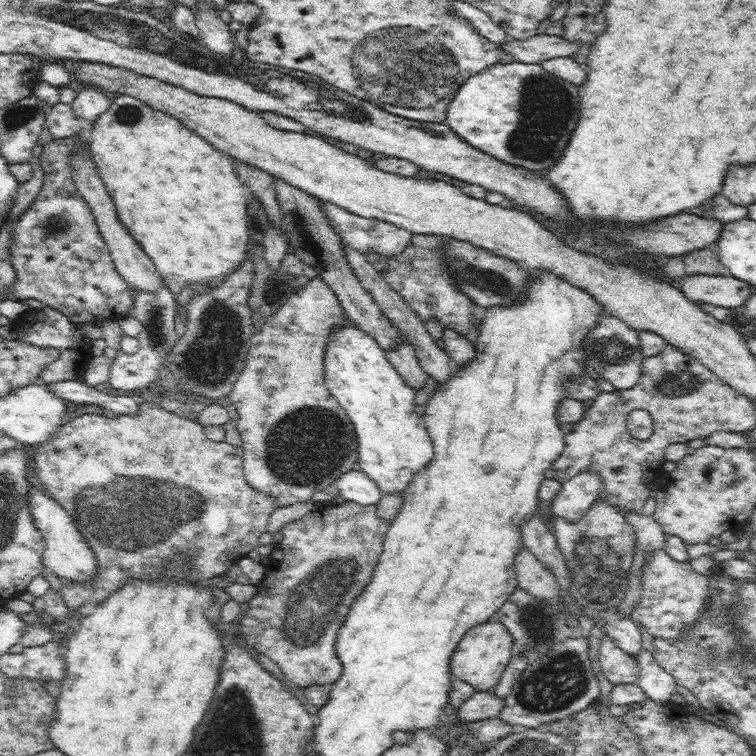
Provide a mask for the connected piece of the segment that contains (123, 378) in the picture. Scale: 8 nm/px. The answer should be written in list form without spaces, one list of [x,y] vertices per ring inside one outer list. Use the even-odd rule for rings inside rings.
[[[164,282],[155,293],[137,291],[133,299],[134,304],[130,313],[143,326],[140,334],[136,336],[139,349],[132,355],[118,354],[112,361],[109,370],[109,382],[110,386],[116,390],[136,391],[145,386],[151,387],[154,380],[158,378],[160,368],[166,366],[167,357],[171,354],[172,348],[179,338],[174,329],[174,322],[176,322],[176,314],[182,313],[182,309]]]

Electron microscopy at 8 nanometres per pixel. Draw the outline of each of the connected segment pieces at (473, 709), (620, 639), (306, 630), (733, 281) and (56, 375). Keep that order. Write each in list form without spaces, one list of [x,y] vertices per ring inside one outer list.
[[[493,690],[477,691],[474,697],[471,697],[458,710],[451,710],[451,718],[459,717],[465,722],[474,722],[490,717],[498,717],[505,706],[504,700],[496,696]]]
[[[616,607],[600,611],[600,620],[606,625],[606,636],[612,638],[612,642],[627,653],[640,654],[640,650],[644,649],[642,645],[641,633],[637,625],[631,618],[622,617]]]
[[[345,501],[339,505],[329,505],[325,507],[314,508],[302,518],[295,520],[291,523],[286,523],[280,530],[277,538],[277,544],[274,549],[268,554],[271,558],[270,564],[265,570],[265,578],[261,580],[257,587],[257,594],[248,603],[249,610],[244,612],[244,617],[239,622],[240,633],[244,635],[246,642],[250,646],[254,646],[254,650],[258,653],[265,654],[275,664],[279,666],[287,680],[292,680],[294,684],[303,689],[312,684],[318,685],[332,685],[338,680],[340,674],[342,674],[342,665],[338,660],[335,653],[336,640],[340,628],[346,621],[346,616],[350,612],[350,607],[358,599],[358,596],[362,595],[362,592],[366,589],[366,586],[372,579],[374,570],[378,565],[380,556],[382,554],[382,544],[386,532],[390,523],[382,517],[378,516],[376,512],[376,505],[362,506],[361,504]]]
[[[687,275],[676,286],[690,302],[710,303],[728,309],[746,304],[752,285],[734,276]]]
[[[50,307],[44,309],[28,309],[23,312],[17,319],[19,324],[18,340],[23,340],[28,344],[33,344],[40,348],[58,349],[60,357],[40,371],[40,381],[43,383],[55,383],[63,380],[82,380],[84,371],[88,368],[88,363],[93,358],[92,340],[82,334],[81,327],[73,323],[62,314]]]

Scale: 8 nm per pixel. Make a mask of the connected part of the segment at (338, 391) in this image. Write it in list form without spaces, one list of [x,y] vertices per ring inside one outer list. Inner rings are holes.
[[[347,318],[330,335],[324,354],[325,382],[338,404],[346,410],[358,439],[358,468],[374,480],[382,494],[404,492],[414,475],[434,456],[433,442],[423,416],[415,411],[415,390],[387,360],[373,336],[356,327]]]

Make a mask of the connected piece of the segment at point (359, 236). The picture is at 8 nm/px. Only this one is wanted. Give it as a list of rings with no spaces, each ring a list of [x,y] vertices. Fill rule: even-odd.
[[[320,201],[320,205],[323,207],[323,212],[328,223],[340,235],[343,244],[347,244],[360,252],[376,252],[376,254],[382,254],[382,256],[386,257],[398,256],[410,244],[410,238],[412,238],[413,232],[405,228],[382,220],[357,216],[331,202]]]

